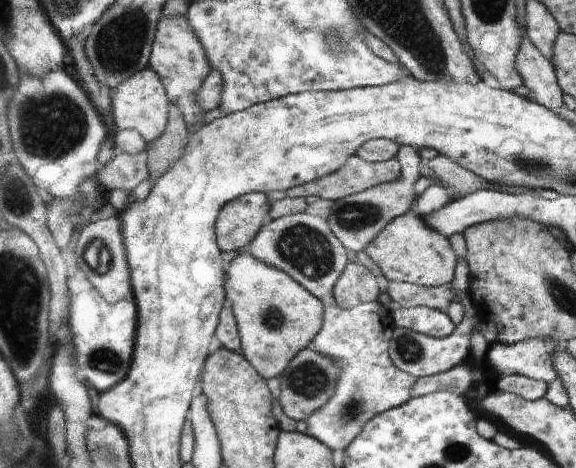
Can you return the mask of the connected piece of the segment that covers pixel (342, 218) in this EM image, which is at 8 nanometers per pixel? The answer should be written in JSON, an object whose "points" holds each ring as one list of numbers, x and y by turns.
{"points":[[403,145,396,156,400,160,402,168,401,179,393,183,385,183,380,186,371,187,368,190,355,193,345,198,335,200,331,207,331,215,328,218,328,225,333,235,341,241,343,247,347,250,365,251,377,239,386,226,394,218,408,214,413,209,416,202,415,191,413,187,415,182,422,177,421,162,423,161,413,147]]}

